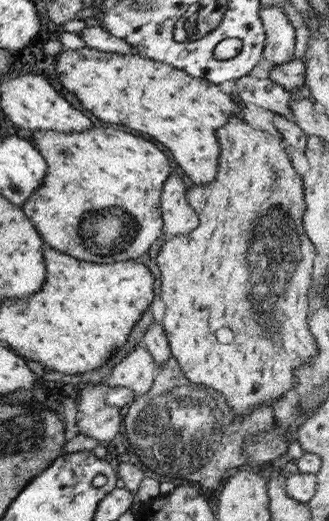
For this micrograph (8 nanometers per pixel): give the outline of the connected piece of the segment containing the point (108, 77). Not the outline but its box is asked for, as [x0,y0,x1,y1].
[55,46,245,184]

